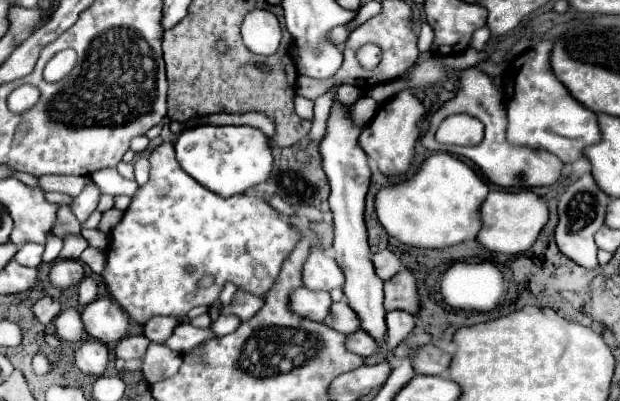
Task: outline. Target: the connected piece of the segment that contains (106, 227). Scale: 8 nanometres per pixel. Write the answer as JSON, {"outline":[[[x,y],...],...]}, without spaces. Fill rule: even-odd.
{"outline":[[[112,207],[110,211],[106,211],[104,215],[102,215],[102,221],[100,221],[100,231],[104,231],[104,233],[110,233],[118,223],[120,223],[120,219],[122,219],[122,211],[120,209],[116,209],[116,207]]]}

